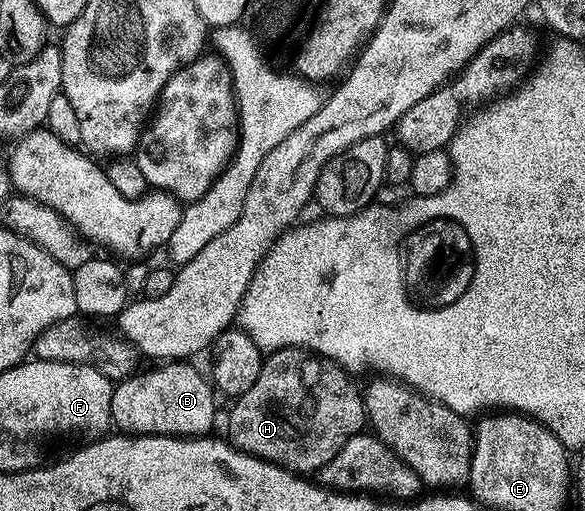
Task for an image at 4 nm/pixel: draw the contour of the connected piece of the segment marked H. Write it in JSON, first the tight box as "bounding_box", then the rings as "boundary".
{"bounding_box":[228,348,367,474],"boundary":[[[278,348],[270,351],[261,361],[259,378],[255,386],[232,401],[228,409],[231,416],[231,434],[228,443],[239,452],[257,456],[278,464],[294,474],[317,474],[351,438],[362,435],[367,424],[365,397],[362,389],[352,384],[350,373],[328,360],[303,348]]]}

